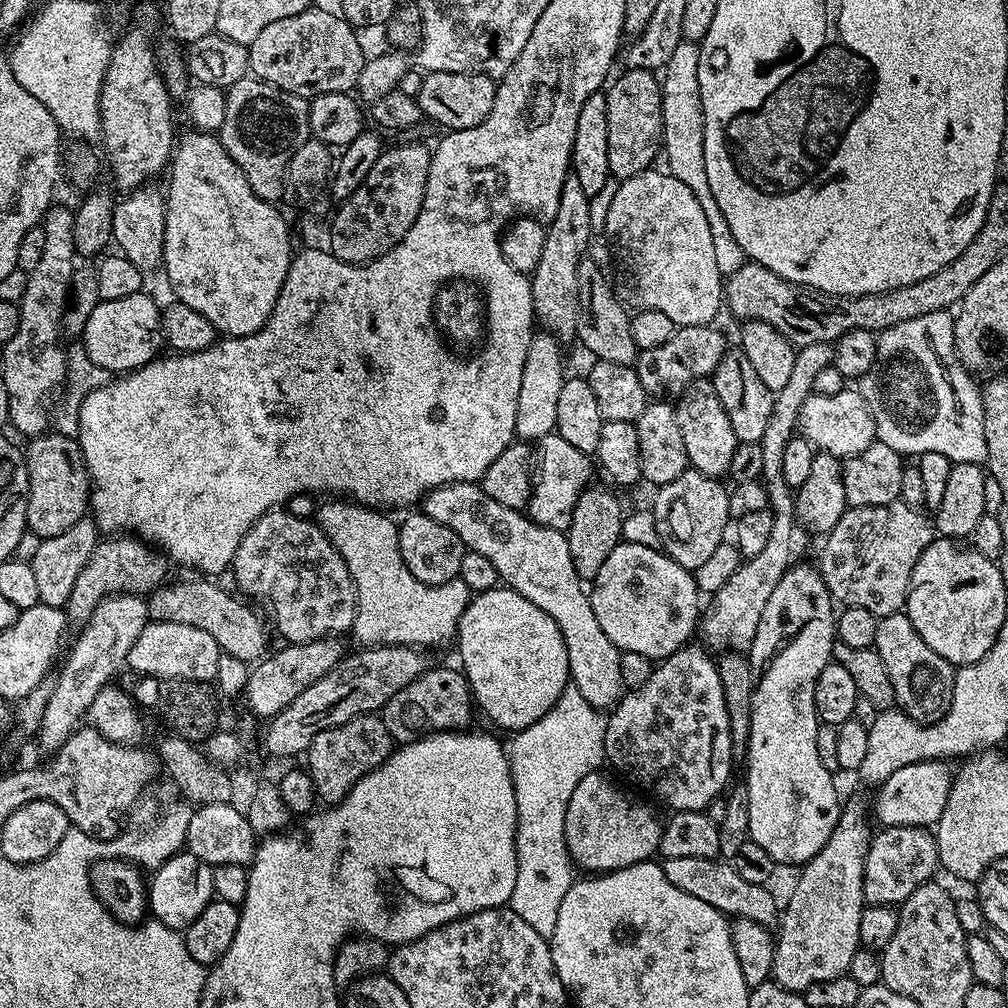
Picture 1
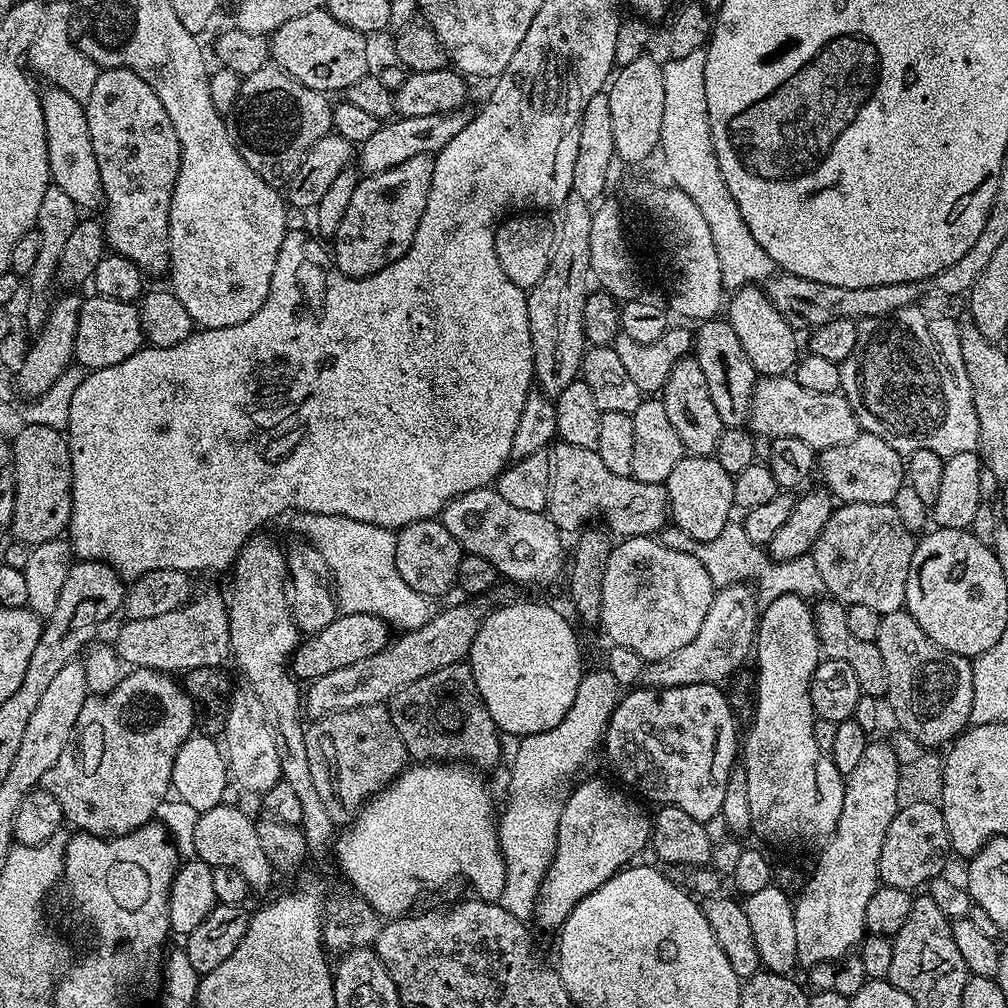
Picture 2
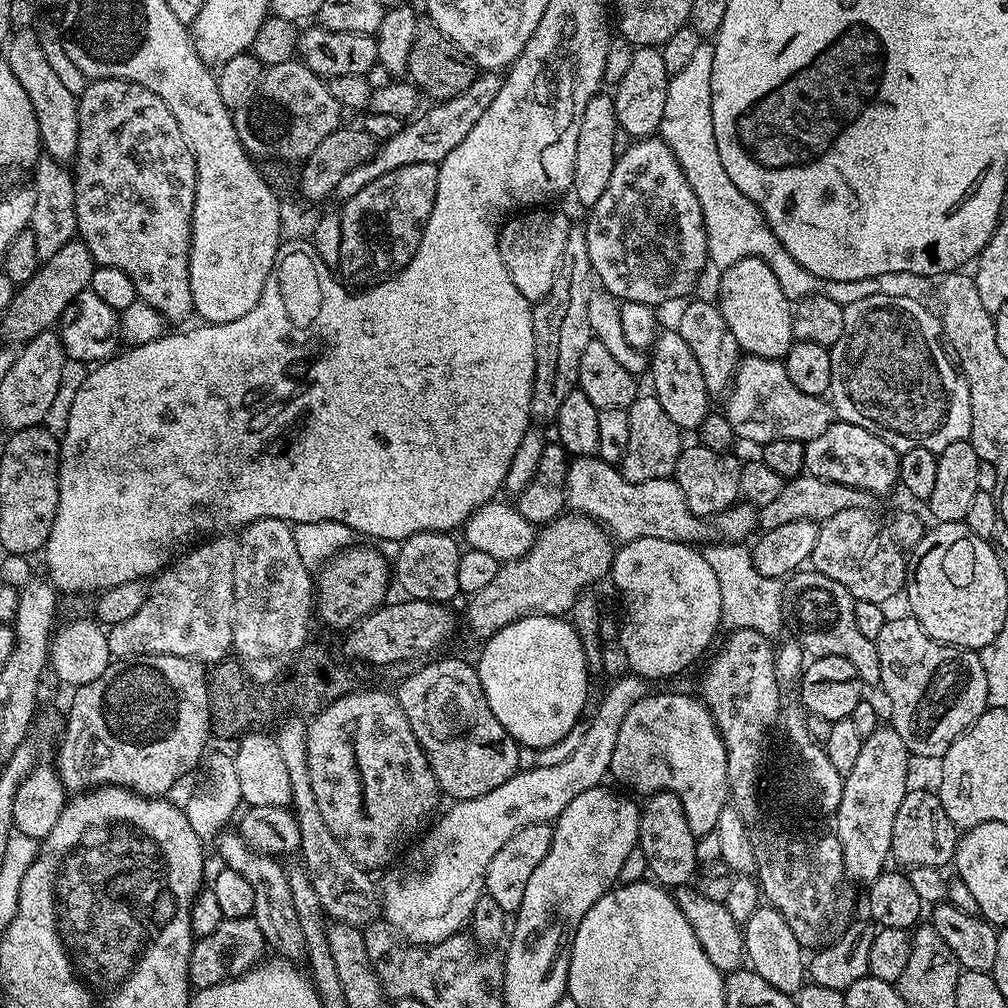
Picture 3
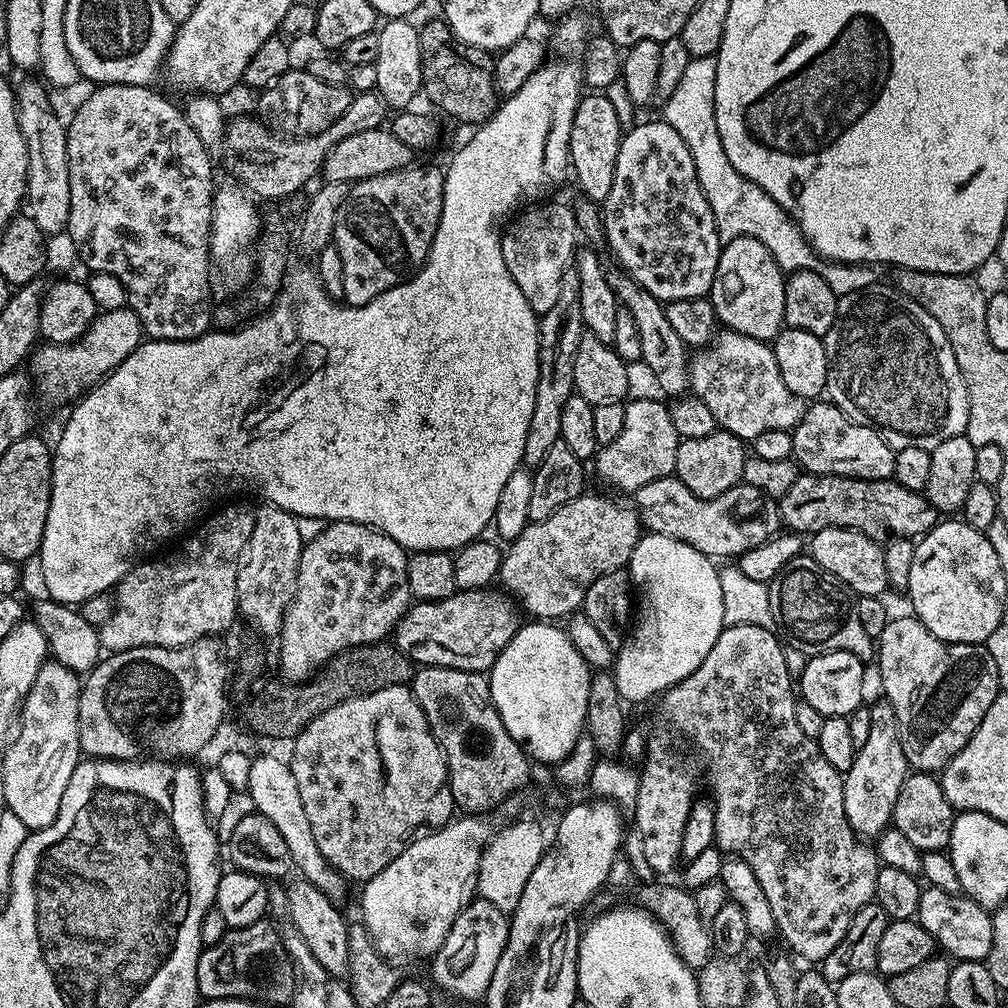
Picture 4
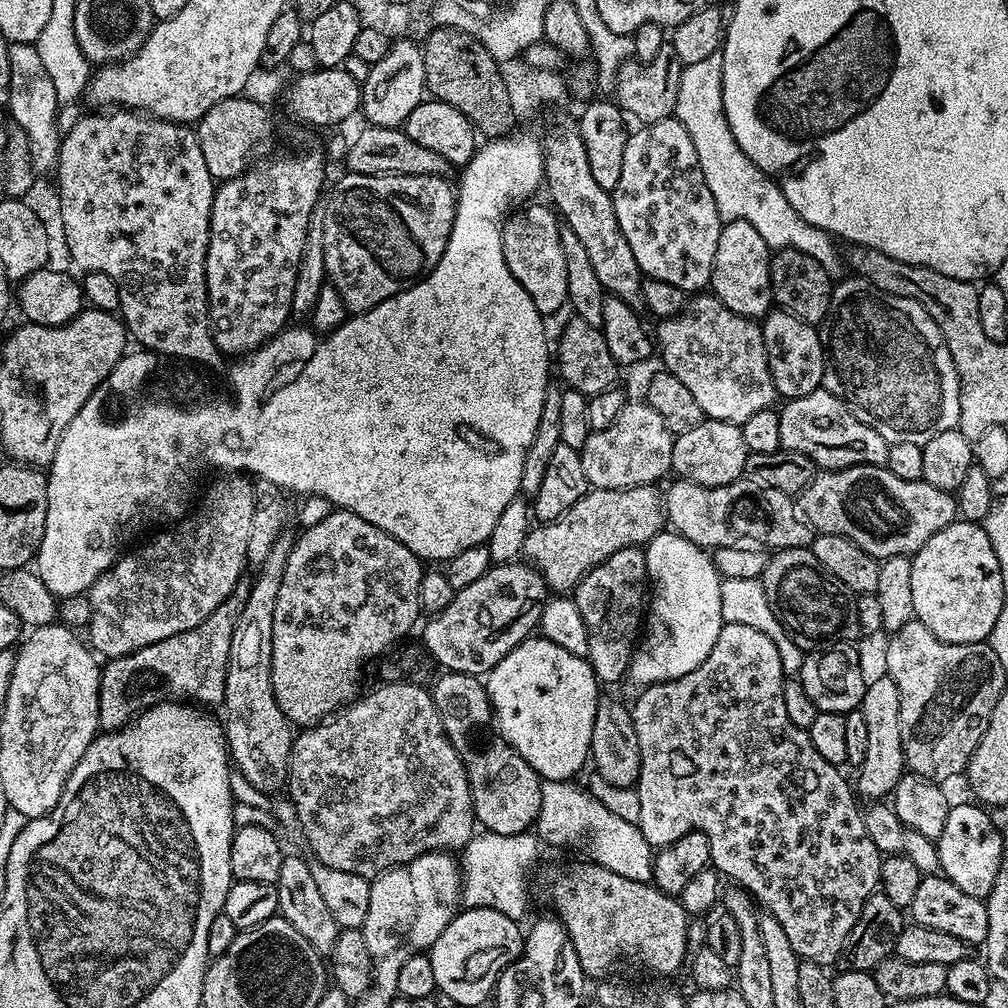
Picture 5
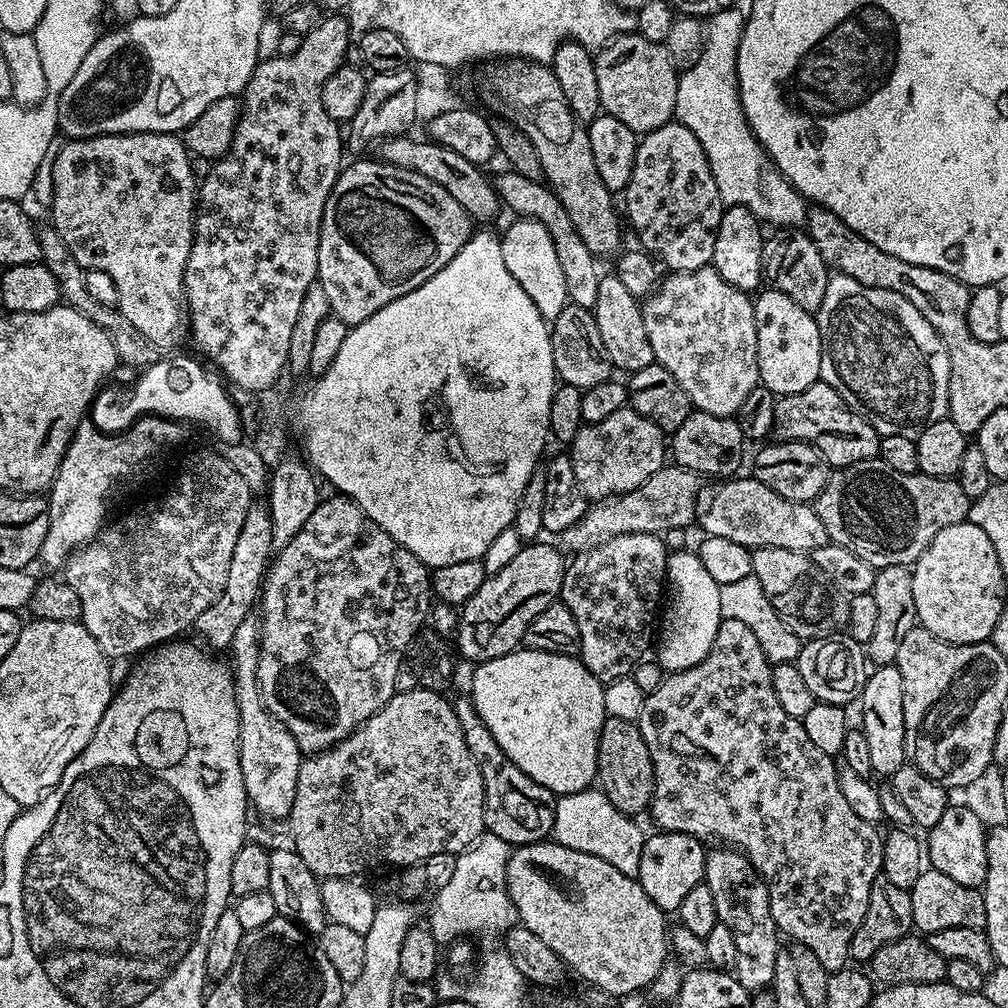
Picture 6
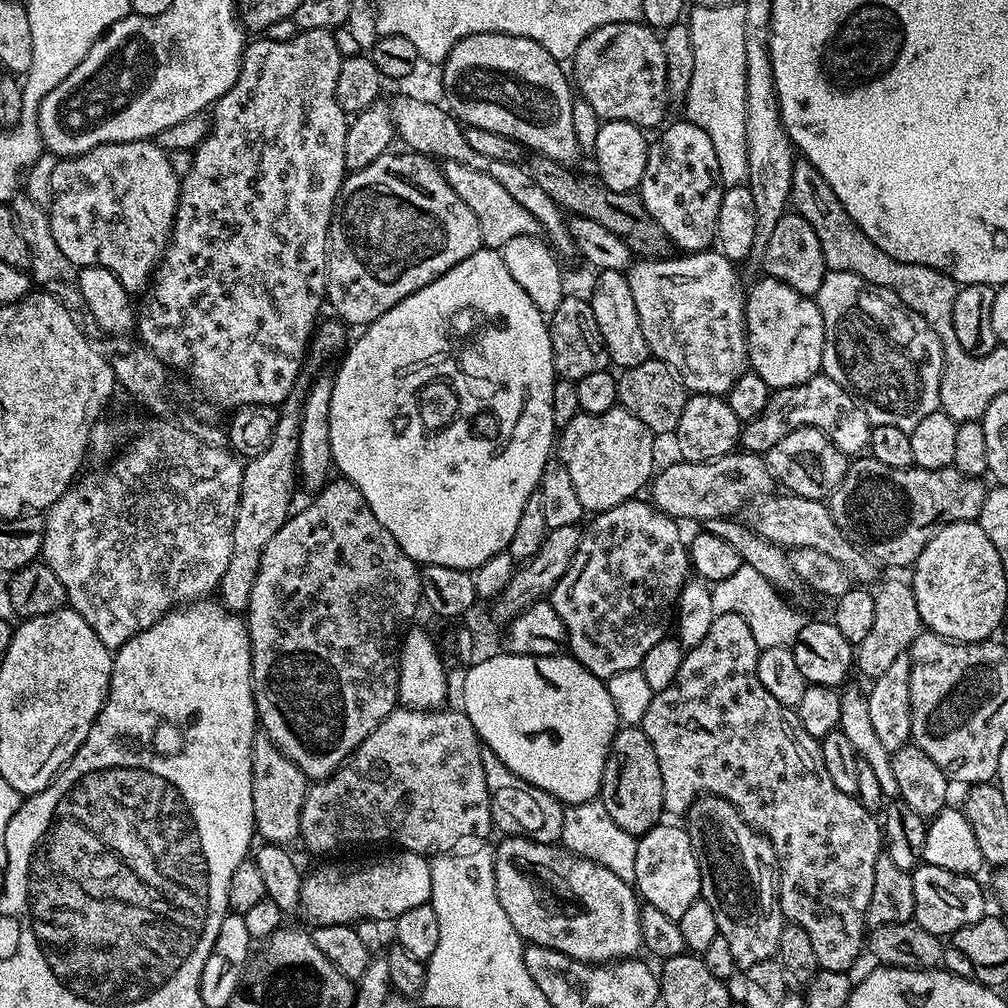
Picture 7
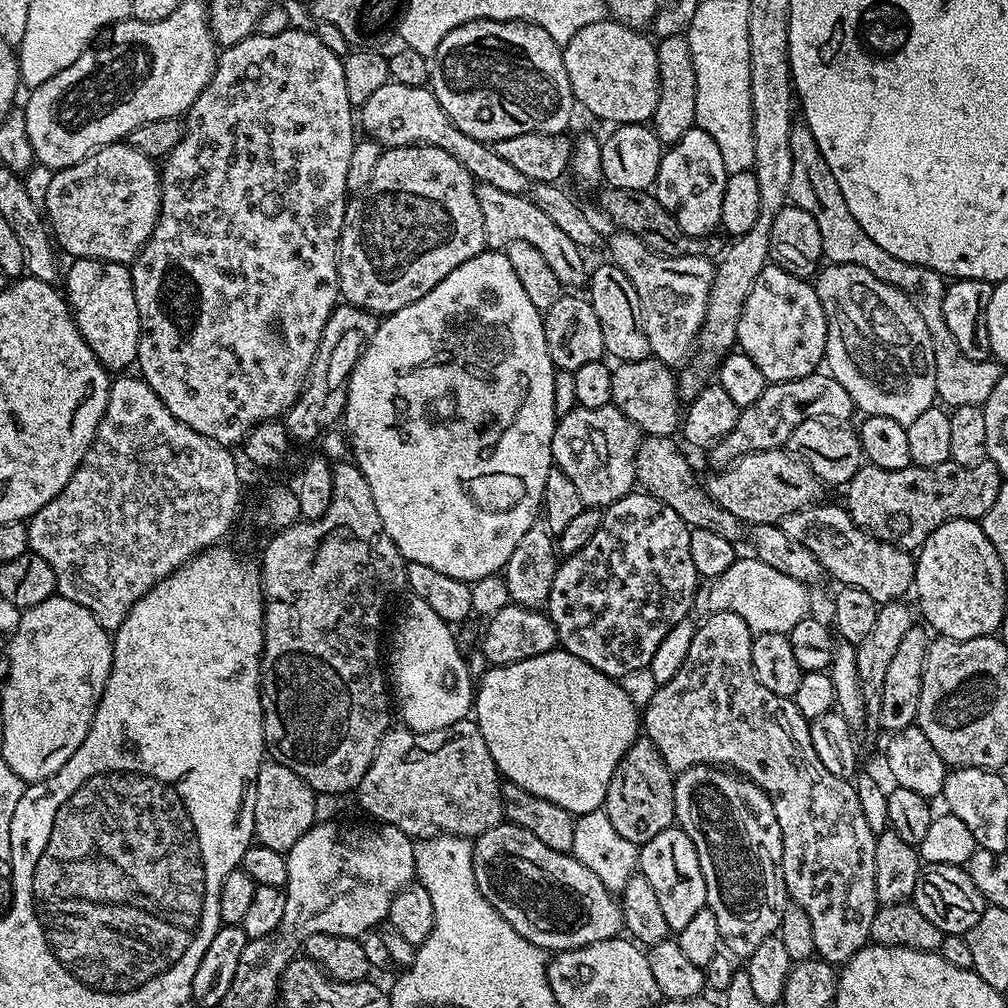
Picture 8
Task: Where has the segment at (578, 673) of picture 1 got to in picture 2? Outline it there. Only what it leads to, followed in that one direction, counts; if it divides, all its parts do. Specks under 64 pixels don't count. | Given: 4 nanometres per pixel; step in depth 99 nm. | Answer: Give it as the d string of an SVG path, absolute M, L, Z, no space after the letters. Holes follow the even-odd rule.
M495 487L470 490L454 498L449 504L445 504L444 511L438 519L457 539L465 553L478 554L478 558L486 558L486 562L490 562L490 566L494 566L496 573L503 579L505 576L516 584L537 584L540 588L548 588L551 584L559 582L560 575L561 580L565 575L566 556L564 560L564 548L560 545L560 529L554 526L554 522L544 512L518 510L515 506L510 506L510 502L506 502L506 498L502 498L502 494L498 494Z

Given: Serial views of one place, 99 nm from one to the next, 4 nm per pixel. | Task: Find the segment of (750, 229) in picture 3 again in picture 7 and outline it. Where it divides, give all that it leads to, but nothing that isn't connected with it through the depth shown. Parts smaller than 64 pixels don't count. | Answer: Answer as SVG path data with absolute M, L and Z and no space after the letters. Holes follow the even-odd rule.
M730 2L726 6L702 6L697 3L686 16L690 42L694 46L694 78L690 90L684 95L683 115L694 126L702 126L714 145L718 157L720 182L725 186L742 184L748 178L748 151L746 150L746 6L743 2Z

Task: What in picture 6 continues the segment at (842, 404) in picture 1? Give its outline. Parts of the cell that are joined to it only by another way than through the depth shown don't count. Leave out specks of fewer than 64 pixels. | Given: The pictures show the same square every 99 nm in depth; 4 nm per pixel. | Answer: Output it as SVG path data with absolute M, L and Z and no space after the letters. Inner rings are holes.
M709 266L699 268L693 272L674 272L665 275L656 291L643 301L642 322L646 322L646 338L650 338L650 350L654 350L656 363L666 370L670 370L670 374L674 374L678 386L682 386L682 390L686 390L686 394L692 399L693 409L706 414L735 417L736 411L742 406L742 401L746 399L746 394L750 394L750 390L754 390L760 384L760 375L758 374L758 330L754 322L753 297L747 292L730 286L730 282L726 282L726 278L722 278L722 274L718 274L715 268Z

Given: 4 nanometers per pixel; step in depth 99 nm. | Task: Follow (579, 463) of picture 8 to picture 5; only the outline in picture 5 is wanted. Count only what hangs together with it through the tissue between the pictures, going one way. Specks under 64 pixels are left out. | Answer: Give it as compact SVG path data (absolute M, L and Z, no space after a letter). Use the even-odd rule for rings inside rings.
M647 402L625 403L622 414L606 426L606 430L592 431L582 446L582 470L592 488L618 490L634 486L655 485L664 475L672 472L672 442L674 434L662 422L662 414Z

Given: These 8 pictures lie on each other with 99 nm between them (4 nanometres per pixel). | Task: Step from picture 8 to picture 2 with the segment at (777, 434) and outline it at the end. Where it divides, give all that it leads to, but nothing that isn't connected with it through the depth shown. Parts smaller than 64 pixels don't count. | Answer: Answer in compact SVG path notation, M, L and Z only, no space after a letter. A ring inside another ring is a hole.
M861 431L860 435L855 436L850 442L842 442L842 446L830 446L823 449L818 456L818 476L822 481L823 487L831 492L833 497L840 504L857 504L858 502L870 502L871 504L891 504L894 494L906 482L904 479L905 457L890 442L882 442L874 434Z

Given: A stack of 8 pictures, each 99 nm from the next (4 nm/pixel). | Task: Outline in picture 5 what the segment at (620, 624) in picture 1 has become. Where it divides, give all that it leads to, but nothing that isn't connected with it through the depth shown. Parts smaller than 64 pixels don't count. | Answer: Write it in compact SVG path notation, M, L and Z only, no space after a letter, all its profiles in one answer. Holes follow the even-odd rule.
M661 530L653 540L649 540L644 548L647 583L650 585L650 603L646 608L646 619L642 625L642 635L632 653L632 661L628 664L629 681L647 686L661 684L674 678L682 678L682 674L690 674L702 662L706 662L706 654L714 650L714 642L718 642L718 634L725 624L722 618L722 594L720 593L721 574L716 569L711 555L686 537L679 536L671 530Z

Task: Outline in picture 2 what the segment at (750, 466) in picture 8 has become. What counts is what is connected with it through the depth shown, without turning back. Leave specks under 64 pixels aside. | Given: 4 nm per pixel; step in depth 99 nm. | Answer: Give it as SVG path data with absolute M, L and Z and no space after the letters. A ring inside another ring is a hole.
M464 602L456 604L445 612L437 611L432 619L421 628L405 631L398 640L393 639L387 647L378 654L370 654L370 658L362 658L362 662L354 662L354 666L342 666L342 670L334 670L334 674L326 674L322 678L311 681L302 696L302 708L312 720L321 720L342 710L361 708L371 704L384 704L391 701L394 694L398 694L410 682L418 682L418 678L426 678L426 674L434 674L434 670L446 670L446 666L459 664L468 660L468 651L472 648L474 638L480 629L486 615L486 608L480 602Z

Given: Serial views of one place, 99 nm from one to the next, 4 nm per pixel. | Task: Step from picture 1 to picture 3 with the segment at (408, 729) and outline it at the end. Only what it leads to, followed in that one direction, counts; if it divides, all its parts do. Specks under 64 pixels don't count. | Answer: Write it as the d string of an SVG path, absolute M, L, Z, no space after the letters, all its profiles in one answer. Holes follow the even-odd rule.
M435 660L401 682L400 689L394 692L396 701L402 706L416 740L424 747L441 793L449 792L453 801L482 798L482 794L490 794L490 790L521 771L521 745L498 722L494 710L490 710L482 682L471 663Z

